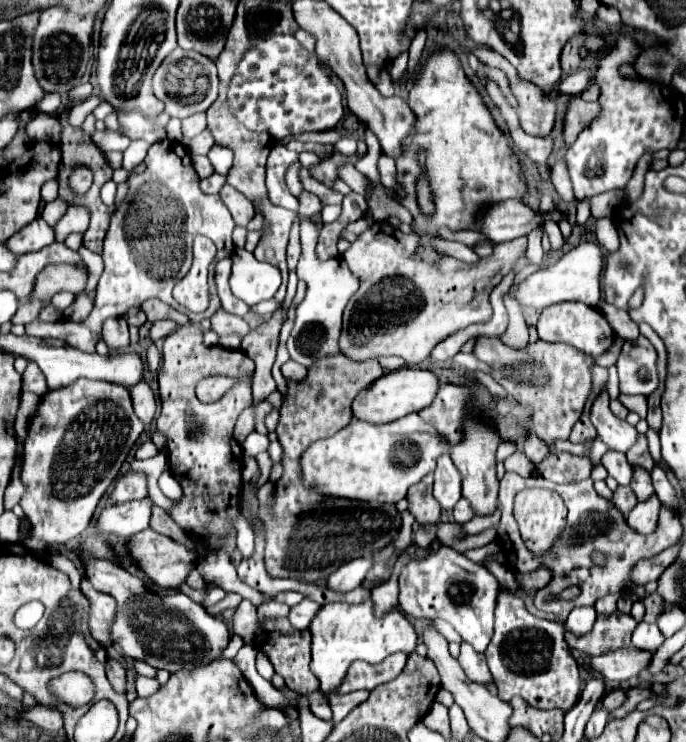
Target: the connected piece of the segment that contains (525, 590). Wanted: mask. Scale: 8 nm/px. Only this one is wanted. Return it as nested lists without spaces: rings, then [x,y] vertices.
[[[539,568],[539,570],[533,572],[533,574],[517,573],[516,579],[521,582],[521,590],[517,592],[517,596],[525,600],[525,606],[527,606],[527,610],[529,610],[531,614],[543,616],[543,618],[553,620],[553,622],[559,622],[559,624],[563,622],[563,620],[561,620],[559,616],[555,616],[555,614],[545,614],[545,612],[541,612],[541,610],[537,610],[535,604],[533,604],[535,594],[537,594],[541,588],[545,587],[552,579],[552,573],[549,572],[547,568]]]

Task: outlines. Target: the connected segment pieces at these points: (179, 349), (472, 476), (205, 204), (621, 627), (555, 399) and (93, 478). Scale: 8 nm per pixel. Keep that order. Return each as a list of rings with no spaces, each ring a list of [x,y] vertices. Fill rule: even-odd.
[[[195,324],[179,326],[163,342],[163,366],[159,368],[161,414],[157,418],[157,430],[165,432],[169,438],[169,470],[183,488],[183,498],[175,502],[169,516],[185,532],[201,536],[207,544],[223,540],[223,550],[229,552],[229,556],[235,550],[235,530],[227,524],[227,518],[239,512],[243,468],[243,450],[233,438],[233,428],[241,410],[249,406],[253,372],[255,364],[245,352],[203,346],[203,332]],[[215,374],[237,382],[221,400],[203,404],[195,396],[195,386],[199,380]]]
[[[473,422],[473,424],[467,424],[465,442],[455,444],[451,452],[451,460],[463,478],[463,498],[469,500],[475,516],[491,516],[497,510],[497,488],[499,488],[499,478],[495,474],[497,446],[499,446],[497,434],[489,432],[485,424]]]
[[[163,140],[159,144],[153,144],[149,148],[143,164],[145,164],[145,174],[131,174],[131,176],[143,176],[143,182],[131,182],[131,176],[129,176],[127,198],[121,204],[121,208],[111,214],[111,226],[109,226],[109,232],[105,236],[105,246],[103,246],[105,270],[97,284],[97,296],[95,296],[95,306],[93,306],[91,314],[79,324],[69,324],[67,320],[31,322],[25,326],[25,332],[29,336],[59,338],[81,352],[93,354],[95,346],[101,338],[103,322],[107,318],[125,316],[129,312],[129,308],[135,308],[149,298],[157,298],[161,302],[171,304],[175,310],[187,314],[191,322],[211,318],[221,308],[221,300],[219,300],[217,288],[215,288],[213,266],[209,272],[211,302],[203,314],[193,314],[187,308],[181,308],[173,300],[171,290],[189,272],[191,242],[197,234],[209,236],[215,242],[217,262],[223,258],[229,258],[233,254],[231,232],[235,228],[235,222],[233,222],[229,210],[225,208],[225,204],[221,202],[219,196],[205,196],[199,190],[199,176],[193,172],[191,158],[179,142]]]
[[[615,610],[611,614],[597,614],[597,620],[587,634],[575,636],[571,630],[565,630],[565,640],[571,648],[597,656],[599,652],[631,646],[635,626],[637,620],[631,614]]]
[[[485,336],[485,342],[475,342],[473,354],[493,368],[491,376],[509,392],[509,396],[533,406],[533,432],[549,446],[549,452],[553,452],[555,440],[569,440],[569,434],[591,396],[591,366],[595,366],[591,356],[585,356],[585,352],[579,352],[569,344],[549,344],[543,340],[529,344],[529,348],[515,350],[499,338],[489,336]]]
[[[79,378],[73,384],[57,388],[41,398],[37,412],[29,422],[21,470],[21,480],[27,484],[27,492],[19,504],[25,510],[25,516],[29,518],[33,530],[33,536],[25,542],[29,550],[45,552],[45,544],[65,544],[81,536],[81,532],[89,526],[99,500],[117,478],[129,450],[141,432],[143,424],[133,412],[129,388],[121,384]]]

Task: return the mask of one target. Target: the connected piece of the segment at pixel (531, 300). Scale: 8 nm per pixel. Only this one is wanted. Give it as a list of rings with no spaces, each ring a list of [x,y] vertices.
[[[581,242],[573,250],[569,250],[555,266],[537,270],[535,274],[527,276],[513,288],[513,298],[523,308],[543,310],[559,302],[577,300],[587,306],[597,306],[601,300],[601,270],[603,270],[603,252],[595,242]]]

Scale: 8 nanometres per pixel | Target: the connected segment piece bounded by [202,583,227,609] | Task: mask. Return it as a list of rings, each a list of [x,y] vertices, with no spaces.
[[[206,583],[204,590],[207,591],[207,596],[205,600],[202,602],[202,606],[206,609],[208,606],[215,604],[216,602],[223,599],[227,592],[224,591],[219,586],[210,587],[209,583]]]

